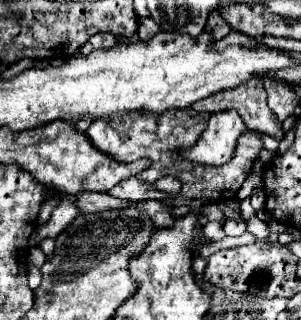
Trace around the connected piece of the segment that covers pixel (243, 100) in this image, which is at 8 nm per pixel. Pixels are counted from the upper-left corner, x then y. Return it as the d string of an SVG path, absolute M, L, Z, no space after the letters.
M250 78L242 82L238 88L228 92L218 92L216 96L208 96L200 100L200 104L192 104L192 110L200 112L220 112L236 108L248 126L248 130L256 130L268 134L276 140L284 138L282 122L266 104L266 90L262 86L262 78Z

